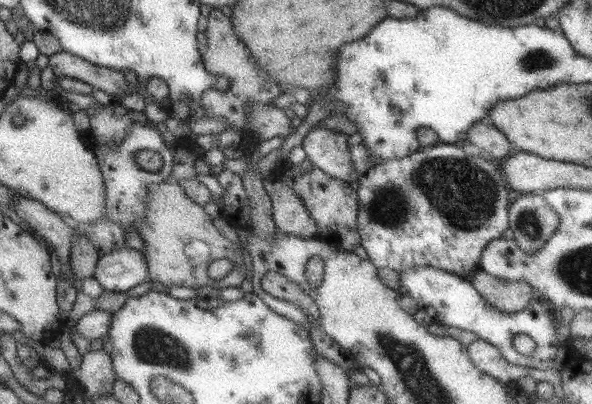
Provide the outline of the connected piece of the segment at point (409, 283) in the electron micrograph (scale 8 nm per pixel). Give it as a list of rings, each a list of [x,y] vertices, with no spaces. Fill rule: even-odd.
[[[416,267],[412,269],[404,269],[398,275],[400,278],[400,287],[397,294],[412,297],[418,308],[430,316],[433,322],[445,324],[446,326],[454,326],[460,329],[468,338],[478,338],[485,340],[488,344],[492,344],[494,348],[500,351],[500,354],[509,362],[509,364],[519,365],[522,367],[534,368],[538,370],[554,369],[561,361],[569,355],[568,343],[562,342],[556,338],[556,329],[558,325],[557,314],[552,308],[542,308],[542,304],[535,298],[528,301],[528,305],[518,312],[498,312],[496,308],[492,308],[490,304],[484,302],[484,298],[476,292],[476,289],[467,281],[456,273],[446,272],[434,267]],[[518,334],[526,334],[534,340],[535,352],[528,356],[520,355],[512,346],[512,338]]]

